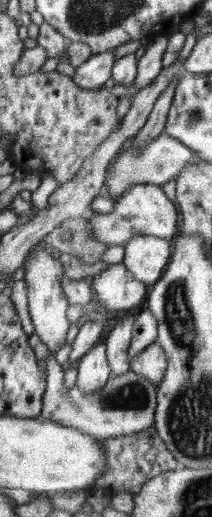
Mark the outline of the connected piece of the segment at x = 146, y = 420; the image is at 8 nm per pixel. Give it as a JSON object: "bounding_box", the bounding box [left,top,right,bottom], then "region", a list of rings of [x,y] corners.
{"bounding_box":[40,354,158,441],"region":[[[51,354],[47,359],[47,391],[43,398],[43,413],[40,417],[78,428],[79,431],[95,436],[101,441],[127,434],[135,434],[154,425],[155,410],[158,407],[157,385],[139,375],[127,371],[123,375],[110,374],[109,381],[93,393],[82,391],[77,385],[67,387],[66,370]]]}

